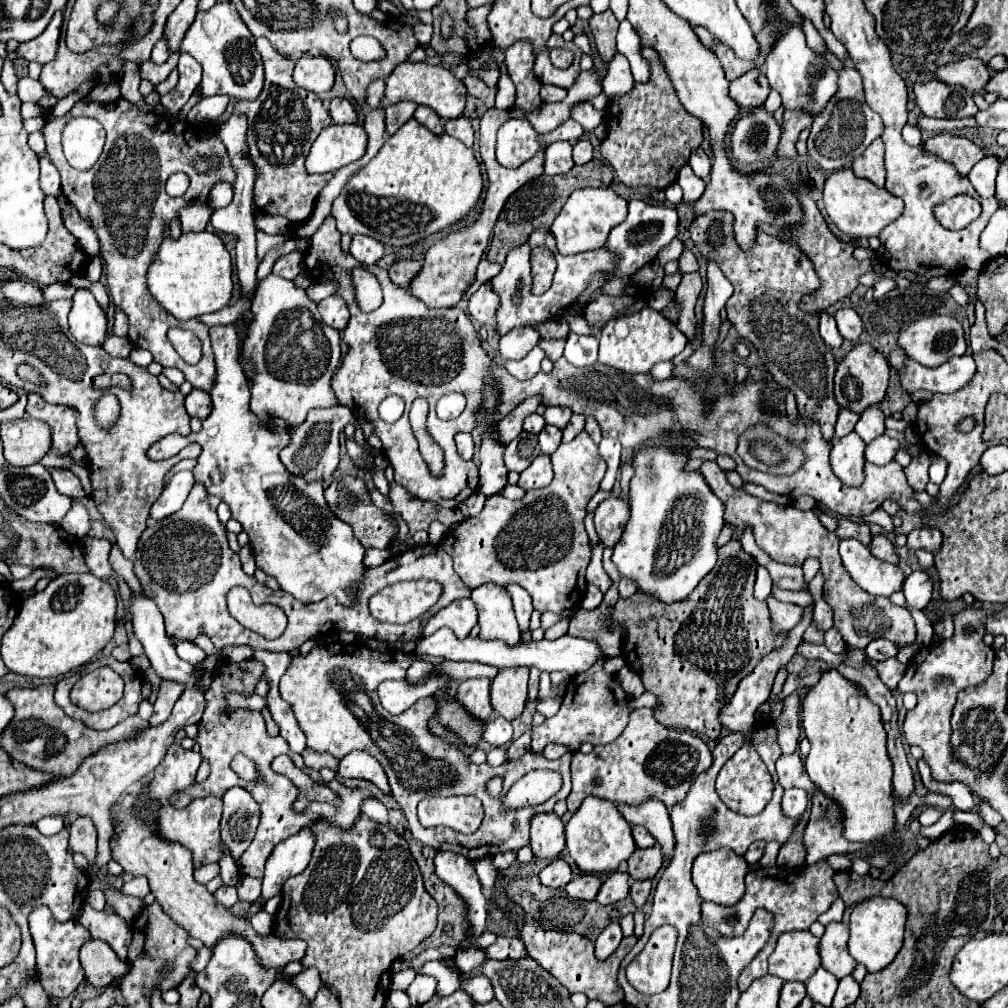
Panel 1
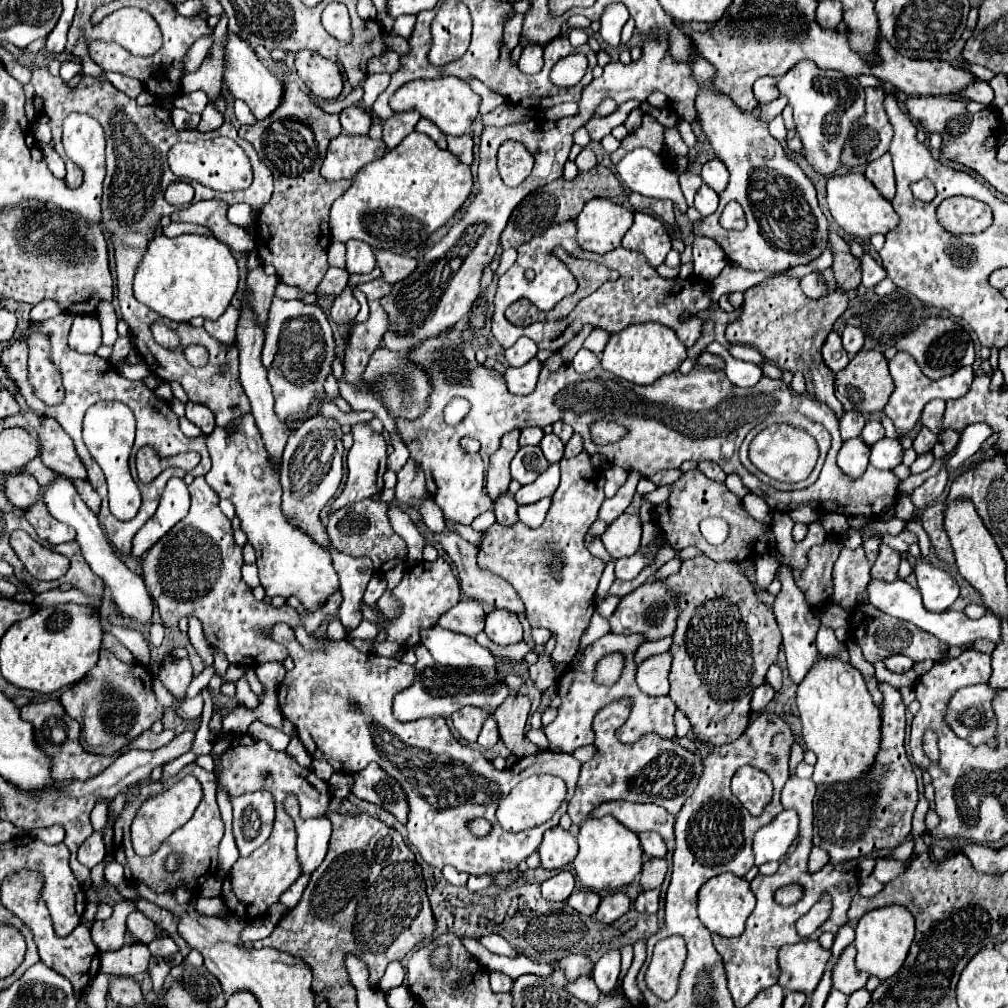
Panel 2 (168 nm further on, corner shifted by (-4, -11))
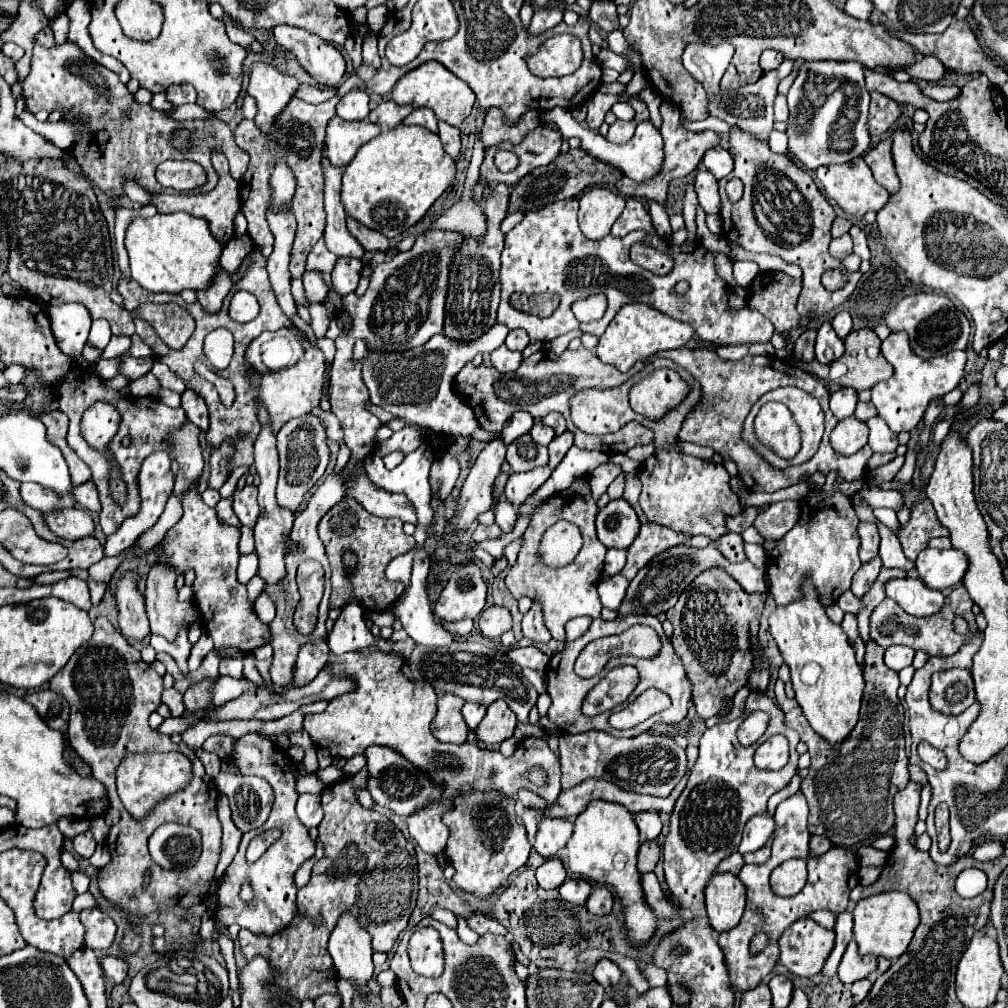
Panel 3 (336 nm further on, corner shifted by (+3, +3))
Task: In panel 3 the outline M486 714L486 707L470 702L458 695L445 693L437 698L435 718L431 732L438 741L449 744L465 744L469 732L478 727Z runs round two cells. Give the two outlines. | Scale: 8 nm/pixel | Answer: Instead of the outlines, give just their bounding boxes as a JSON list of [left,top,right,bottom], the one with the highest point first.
[[431,693,469,744],[461,702,486,732]]

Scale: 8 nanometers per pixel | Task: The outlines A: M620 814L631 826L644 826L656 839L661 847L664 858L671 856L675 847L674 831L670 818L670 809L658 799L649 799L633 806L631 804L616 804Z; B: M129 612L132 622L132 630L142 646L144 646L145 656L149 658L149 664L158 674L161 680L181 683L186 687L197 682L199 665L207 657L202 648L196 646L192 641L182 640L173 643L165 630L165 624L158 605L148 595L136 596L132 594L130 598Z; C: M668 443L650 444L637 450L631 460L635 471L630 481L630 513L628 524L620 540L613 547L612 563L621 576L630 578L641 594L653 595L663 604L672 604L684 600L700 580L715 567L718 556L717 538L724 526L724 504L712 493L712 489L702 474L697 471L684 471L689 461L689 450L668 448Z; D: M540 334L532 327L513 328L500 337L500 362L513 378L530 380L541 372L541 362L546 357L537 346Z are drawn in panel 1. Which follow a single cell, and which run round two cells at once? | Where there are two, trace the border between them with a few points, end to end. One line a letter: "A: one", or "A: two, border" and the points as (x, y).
A: one
B: two, border (175, 644), (175, 651), (182, 659), (198, 666)
C: one
D: two, border (536, 346), (532, 347), (519, 359), (502, 362)

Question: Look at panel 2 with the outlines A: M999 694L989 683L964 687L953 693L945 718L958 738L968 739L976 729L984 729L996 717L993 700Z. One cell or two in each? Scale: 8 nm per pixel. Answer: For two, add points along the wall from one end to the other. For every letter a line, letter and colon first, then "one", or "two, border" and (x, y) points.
A: one

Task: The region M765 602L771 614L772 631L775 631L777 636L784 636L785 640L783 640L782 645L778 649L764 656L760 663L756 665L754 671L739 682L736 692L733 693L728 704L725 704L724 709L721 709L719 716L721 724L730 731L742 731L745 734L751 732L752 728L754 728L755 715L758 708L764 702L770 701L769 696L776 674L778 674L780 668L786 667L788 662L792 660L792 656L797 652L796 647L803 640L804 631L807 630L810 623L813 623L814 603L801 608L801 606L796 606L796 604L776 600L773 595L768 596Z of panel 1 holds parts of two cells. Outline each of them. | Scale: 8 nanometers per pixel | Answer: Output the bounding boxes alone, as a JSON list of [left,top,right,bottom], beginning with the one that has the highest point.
[[765,595,803,635],[720,604,815,734]]

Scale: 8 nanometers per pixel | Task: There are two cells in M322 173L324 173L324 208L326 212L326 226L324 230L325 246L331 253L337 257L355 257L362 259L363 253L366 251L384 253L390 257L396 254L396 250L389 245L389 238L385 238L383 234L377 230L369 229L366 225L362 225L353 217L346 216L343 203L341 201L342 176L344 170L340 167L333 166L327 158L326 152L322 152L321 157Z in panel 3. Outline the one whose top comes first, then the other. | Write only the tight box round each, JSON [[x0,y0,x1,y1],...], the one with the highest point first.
[[321,152,365,259],[346,216,397,257]]

